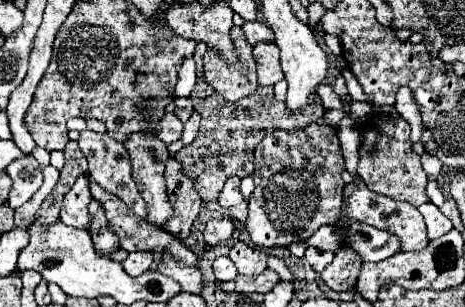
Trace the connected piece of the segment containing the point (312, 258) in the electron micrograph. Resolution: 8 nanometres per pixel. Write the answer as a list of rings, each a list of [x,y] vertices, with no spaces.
[[[309,246],[307,248],[307,252],[305,252],[305,258],[307,258],[307,262],[317,270],[317,272],[321,272],[327,264],[331,264],[333,262],[333,252],[323,252],[323,250],[317,250],[317,248],[313,248],[313,246]]]

